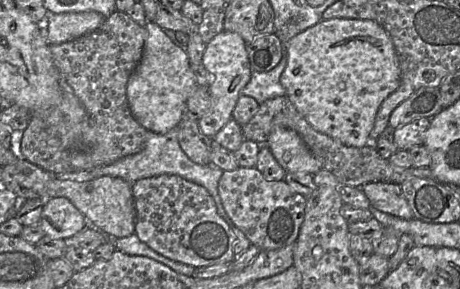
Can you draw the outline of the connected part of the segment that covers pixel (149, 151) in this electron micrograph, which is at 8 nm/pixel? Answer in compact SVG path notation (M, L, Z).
M178 127L171 129L166 134L158 134L147 130L144 148L136 154L123 157L110 165L102 165L90 170L75 170L71 173L58 174L60 180L71 179L76 181L93 180L101 176L112 176L122 178L130 184L141 178L149 178L162 174L178 175L188 181L203 186L213 198L219 215L228 223L230 227L236 229L233 221L226 213L219 195L219 181L224 171L213 164L199 165L191 161L183 152L178 140Z

